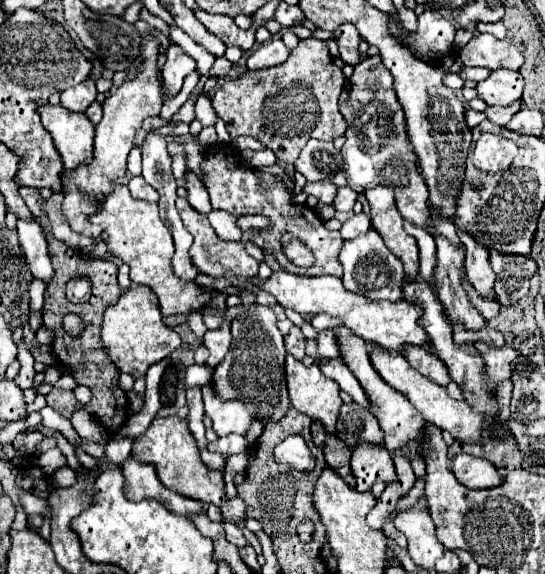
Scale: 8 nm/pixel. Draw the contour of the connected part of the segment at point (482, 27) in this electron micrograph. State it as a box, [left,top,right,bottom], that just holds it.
[476,21,506,39]

